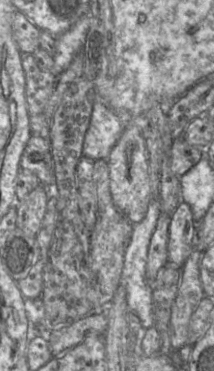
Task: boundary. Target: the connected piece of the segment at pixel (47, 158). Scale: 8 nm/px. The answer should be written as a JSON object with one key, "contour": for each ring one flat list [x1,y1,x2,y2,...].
{"contour":[[31,135,22,153,20,167,35,174,44,187,55,187,54,162,49,139]]}

